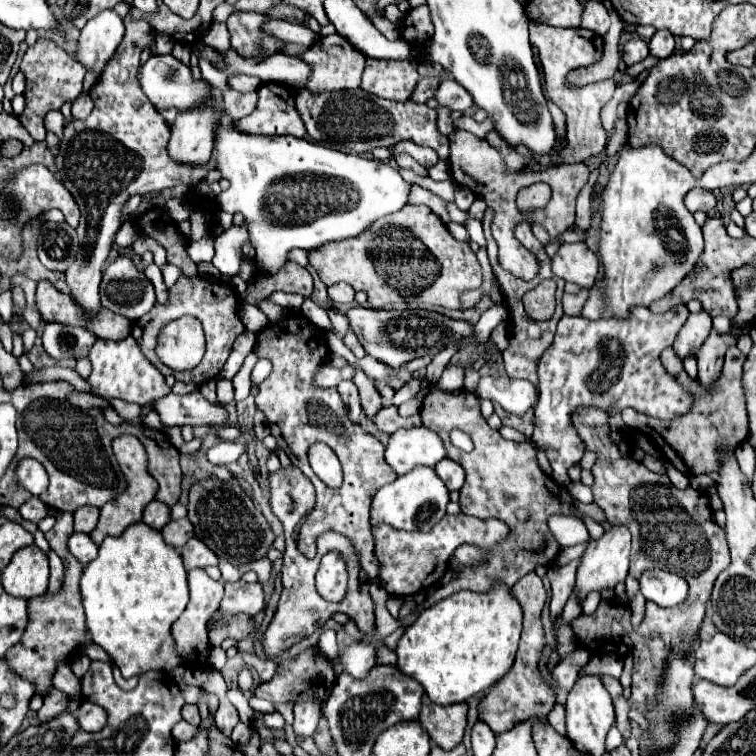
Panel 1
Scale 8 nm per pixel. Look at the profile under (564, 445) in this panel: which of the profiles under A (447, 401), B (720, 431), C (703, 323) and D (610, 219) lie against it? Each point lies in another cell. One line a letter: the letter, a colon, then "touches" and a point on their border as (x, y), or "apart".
A: touches (556, 482)
B: touches (678, 381)
C: touches (680, 329)
D: touches (615, 314)

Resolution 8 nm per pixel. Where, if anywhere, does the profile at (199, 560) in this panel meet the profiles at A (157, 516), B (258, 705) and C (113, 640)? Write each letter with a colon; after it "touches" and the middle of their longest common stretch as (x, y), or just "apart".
A: apart
B: apart
C: touches (182, 560)

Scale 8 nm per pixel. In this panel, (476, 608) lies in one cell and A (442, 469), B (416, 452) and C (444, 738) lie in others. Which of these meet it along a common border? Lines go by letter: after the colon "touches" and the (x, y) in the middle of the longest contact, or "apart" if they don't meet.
A: apart
B: apart
C: touches (442, 704)

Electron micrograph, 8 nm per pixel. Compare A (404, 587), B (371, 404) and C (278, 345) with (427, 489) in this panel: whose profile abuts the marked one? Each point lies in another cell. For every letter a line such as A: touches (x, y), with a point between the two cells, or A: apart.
A: touches (409, 531)
B: apart
C: touches (374, 494)

